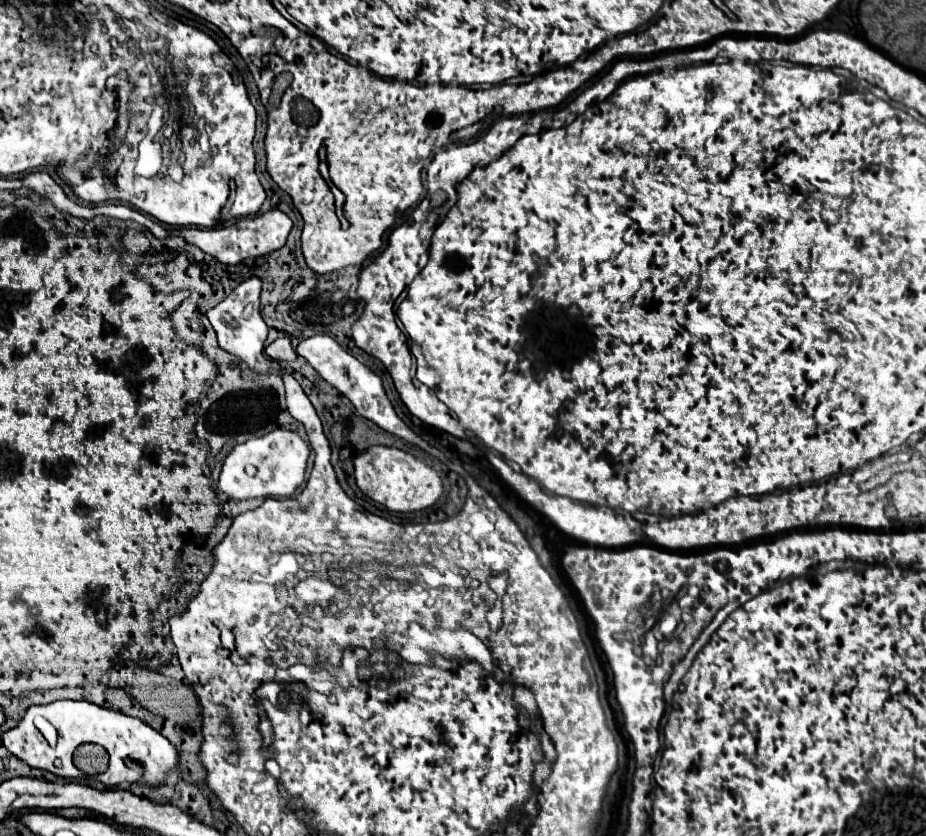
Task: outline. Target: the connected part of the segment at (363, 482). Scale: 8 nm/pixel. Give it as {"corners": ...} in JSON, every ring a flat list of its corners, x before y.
{"corners":[[371,445,355,457,355,483,373,501,385,505,389,511,421,511,435,505,443,495,443,481,437,471,425,465,421,459,405,453,397,447]]}

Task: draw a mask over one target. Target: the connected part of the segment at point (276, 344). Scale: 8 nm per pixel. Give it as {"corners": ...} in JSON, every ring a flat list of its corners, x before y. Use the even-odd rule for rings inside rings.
{"corners":[[279,337,279,339,275,339,271,345,265,347,265,353,267,353,271,359,275,359,275,361,285,361,285,363,297,359,297,353,295,353,289,337]]}

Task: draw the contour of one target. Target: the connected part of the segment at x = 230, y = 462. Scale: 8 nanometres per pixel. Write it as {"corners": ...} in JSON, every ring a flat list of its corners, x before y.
{"corners":[[287,429,269,431,263,437,249,439,231,451,221,471,219,491,223,491,233,499,289,497,303,483,307,457,309,457,309,445,297,433]]}

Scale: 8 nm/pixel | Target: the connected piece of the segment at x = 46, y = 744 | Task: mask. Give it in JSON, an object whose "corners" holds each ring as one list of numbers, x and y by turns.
{"corners":[[53,701,47,705,31,705,17,727,3,733,3,745,11,755,31,767,51,771,65,779,83,779,83,773,73,763,73,753,79,745,95,743,109,749,111,765,107,769,105,787,115,787,123,781,145,781,159,785,167,773,177,769,179,755,175,747,141,719,119,711,103,709,89,701]]}

